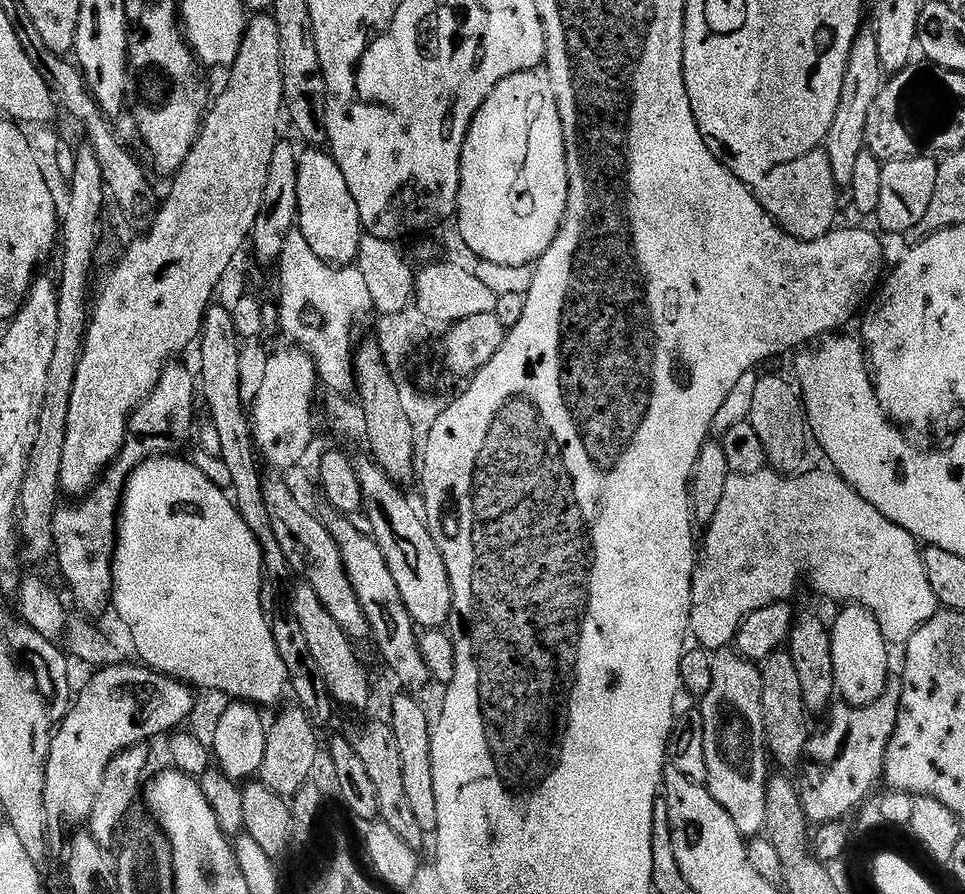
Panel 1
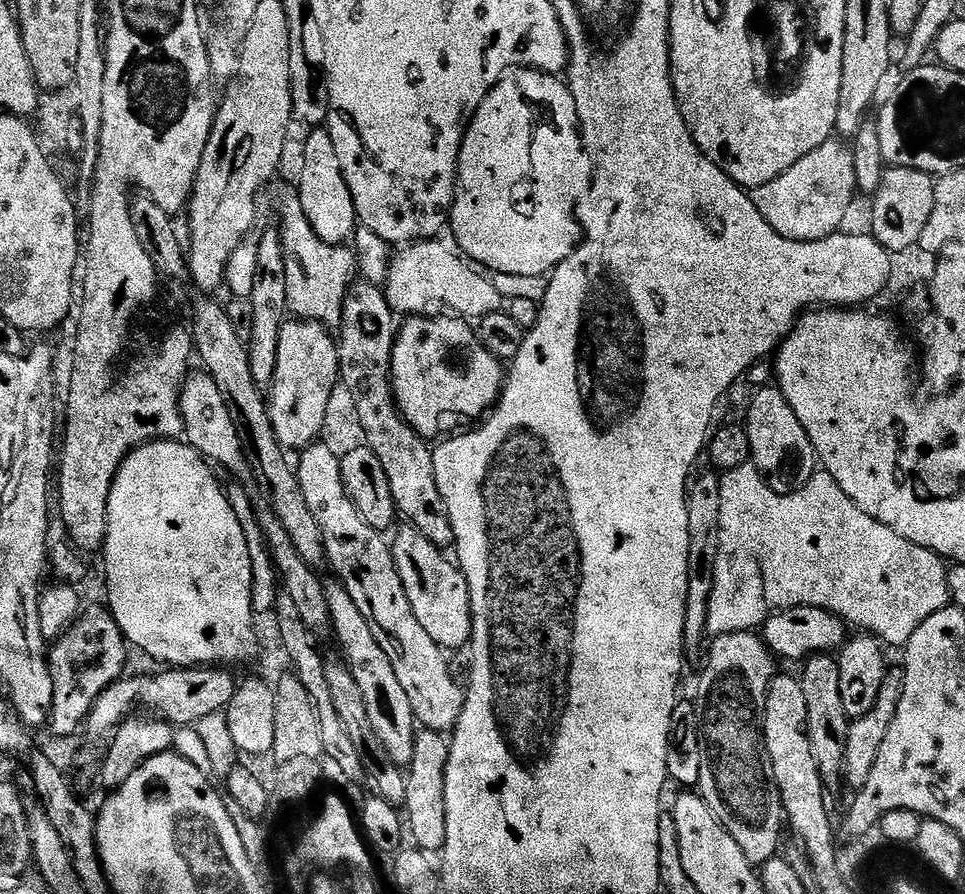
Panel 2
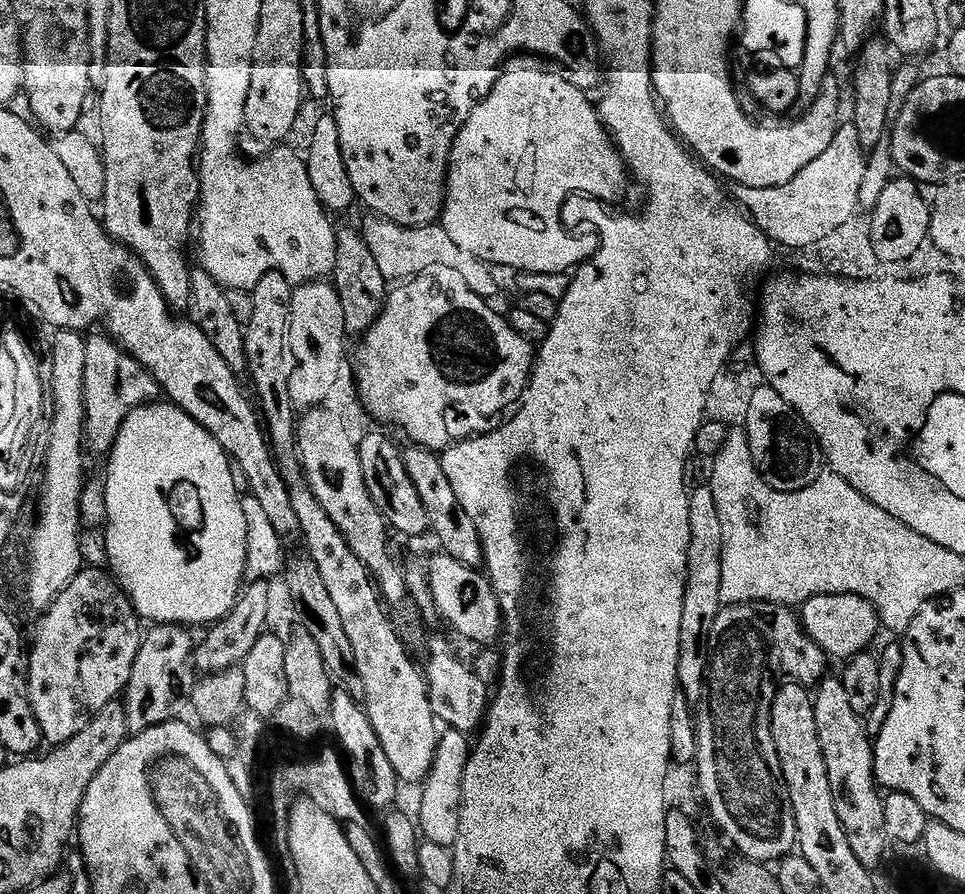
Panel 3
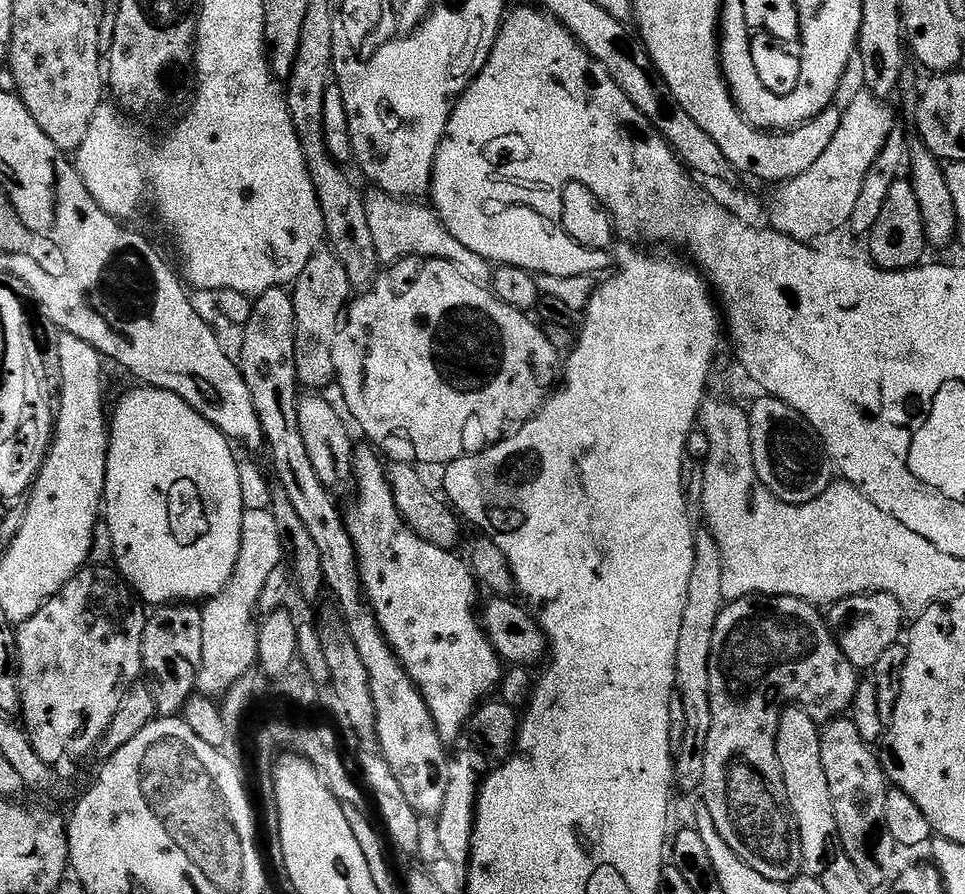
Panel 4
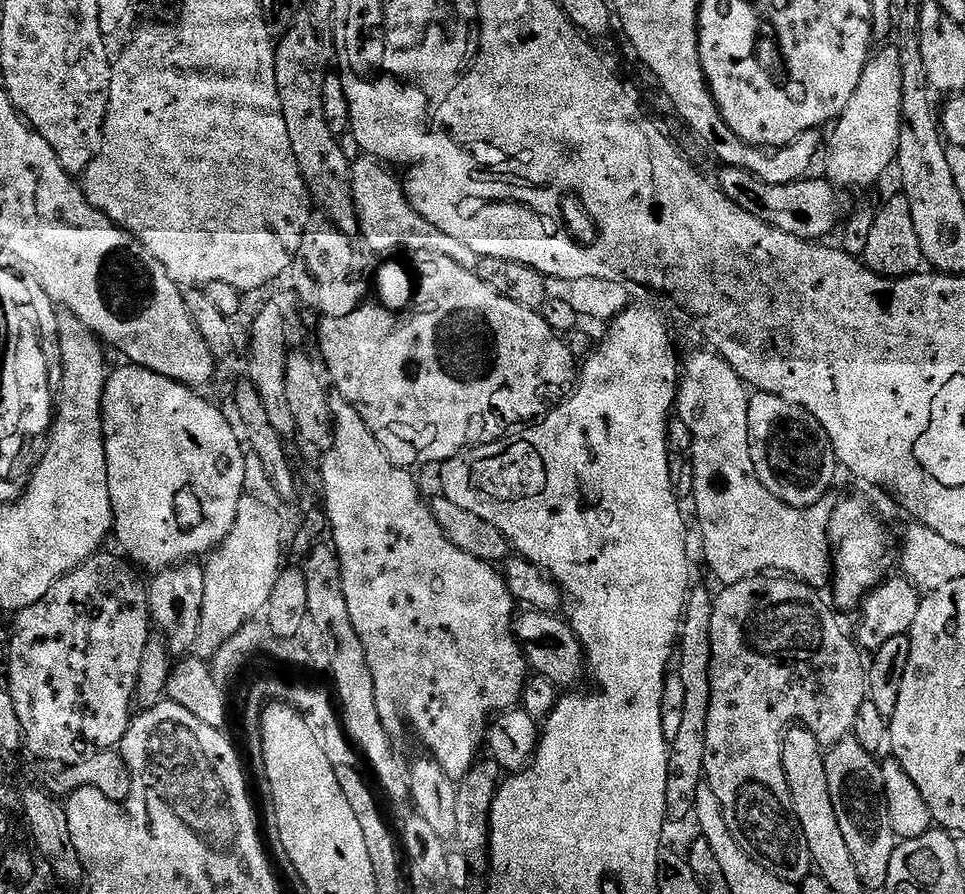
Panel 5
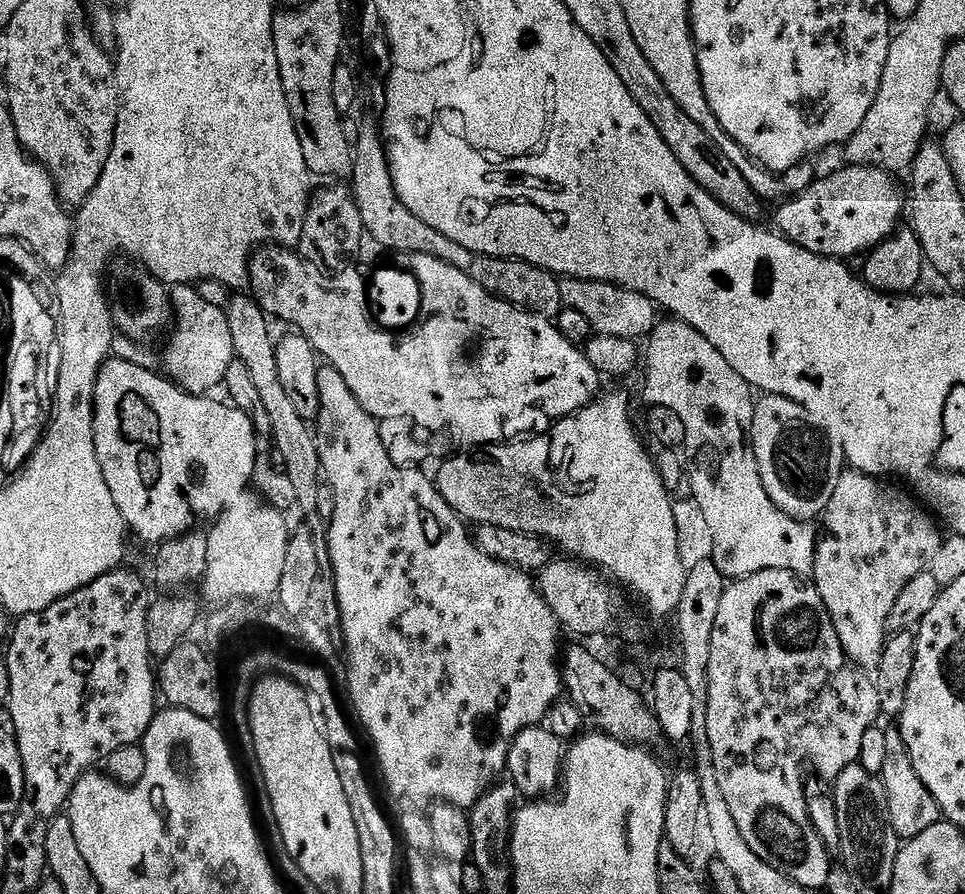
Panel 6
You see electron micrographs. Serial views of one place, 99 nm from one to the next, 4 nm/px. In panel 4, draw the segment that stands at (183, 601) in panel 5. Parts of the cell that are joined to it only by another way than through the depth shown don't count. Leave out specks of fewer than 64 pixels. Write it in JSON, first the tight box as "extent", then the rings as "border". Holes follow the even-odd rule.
{"extent":[144,602,202,714],"border":[[[168,602],[157,608],[144,622],[144,672],[152,675],[157,713],[176,714],[197,691],[196,675],[202,662],[202,611],[192,602]]]}

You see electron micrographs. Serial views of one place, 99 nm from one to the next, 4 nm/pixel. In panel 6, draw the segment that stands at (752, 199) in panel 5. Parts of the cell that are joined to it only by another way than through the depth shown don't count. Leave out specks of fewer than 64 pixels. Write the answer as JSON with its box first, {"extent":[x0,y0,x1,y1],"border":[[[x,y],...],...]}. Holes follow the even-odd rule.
{"extent":[776,164,906,258],"border":[[[862,164],[843,166],[829,176],[821,175],[799,196],[781,203],[776,212],[776,224],[780,235],[788,237],[800,248],[819,256],[849,258],[860,253],[869,253],[873,248],[888,240],[901,227],[900,215],[906,212],[906,196],[896,185],[897,177],[882,168],[865,168]]]}

